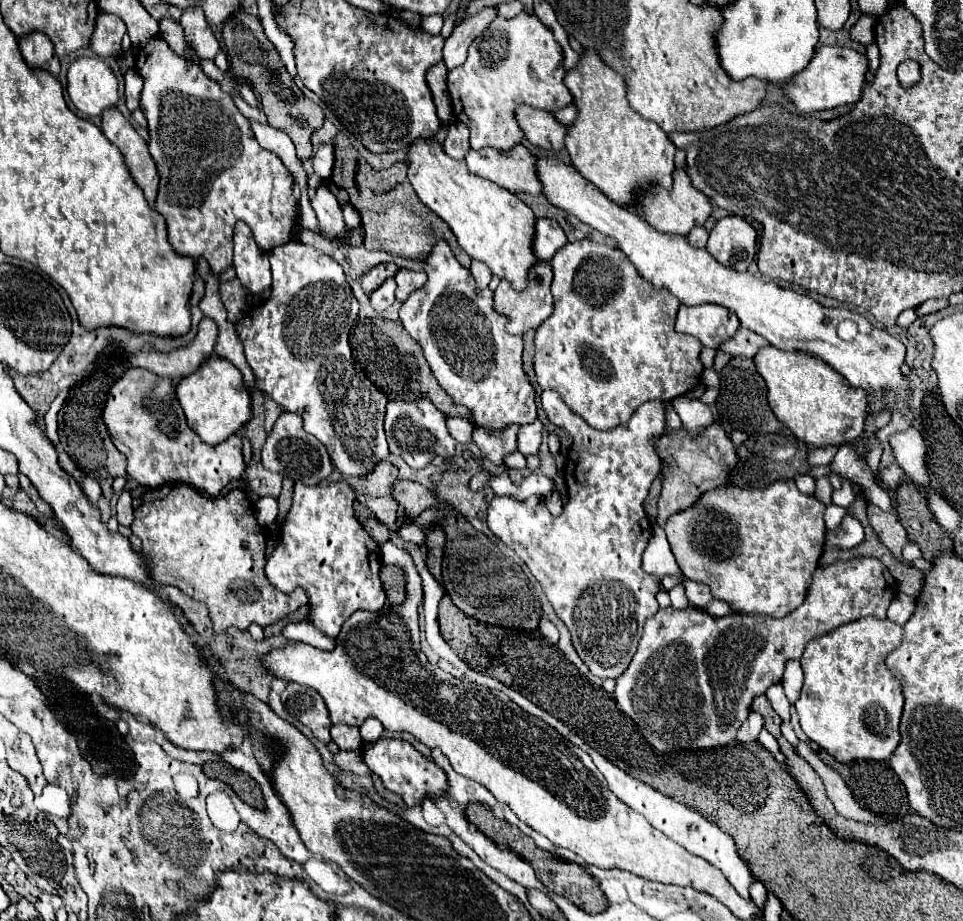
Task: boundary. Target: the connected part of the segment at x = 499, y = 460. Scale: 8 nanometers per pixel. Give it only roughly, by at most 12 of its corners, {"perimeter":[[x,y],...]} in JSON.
{"perimeter":[[519,425],[475,427],[473,441],[491,463],[517,451]]}

